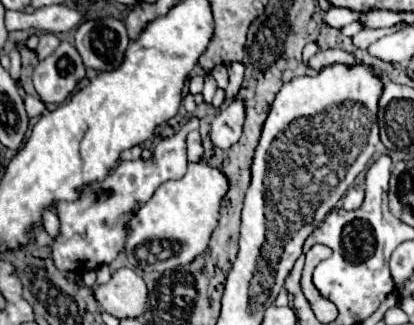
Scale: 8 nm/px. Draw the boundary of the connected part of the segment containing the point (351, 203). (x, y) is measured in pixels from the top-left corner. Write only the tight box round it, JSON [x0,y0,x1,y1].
[342,184,364,210]

